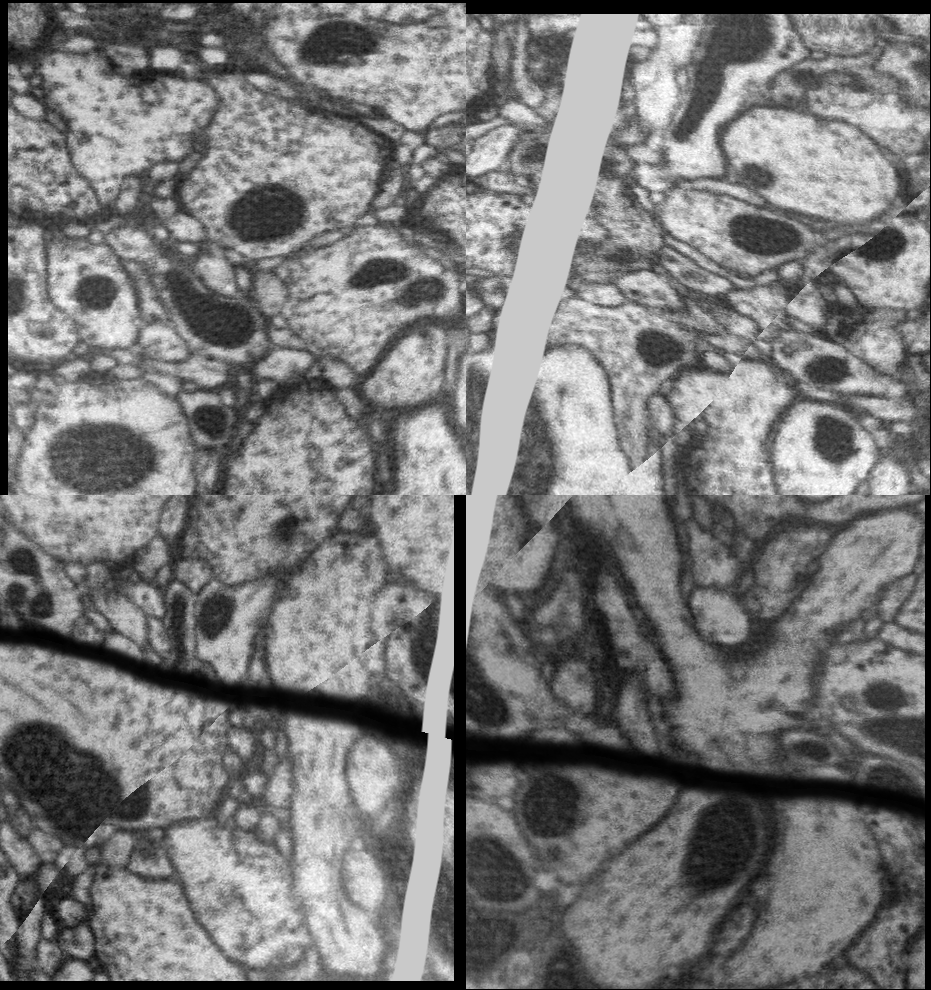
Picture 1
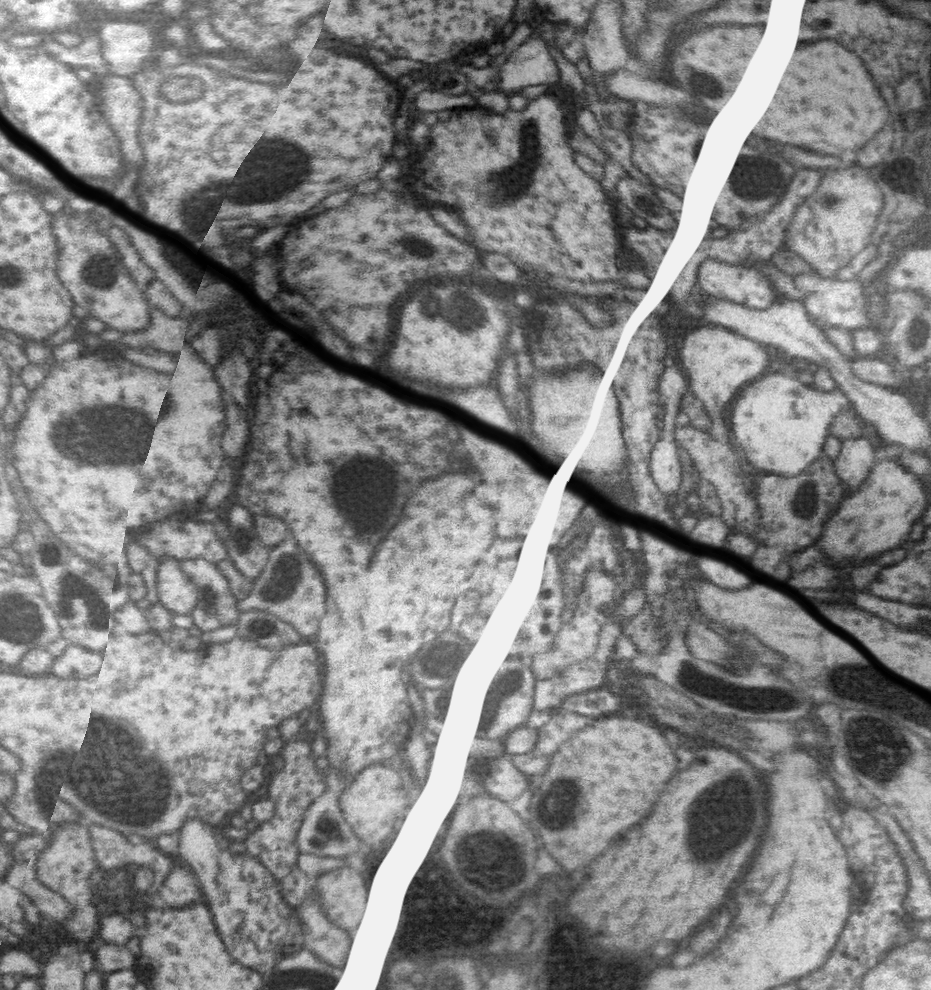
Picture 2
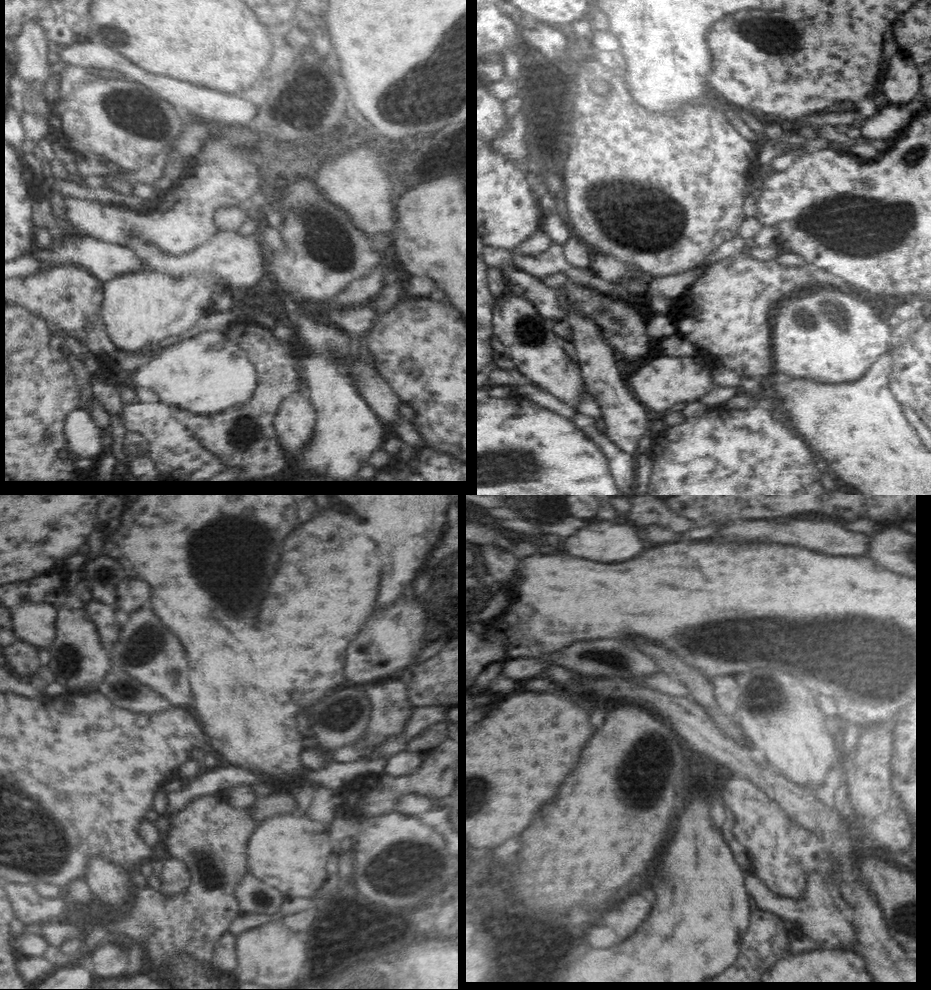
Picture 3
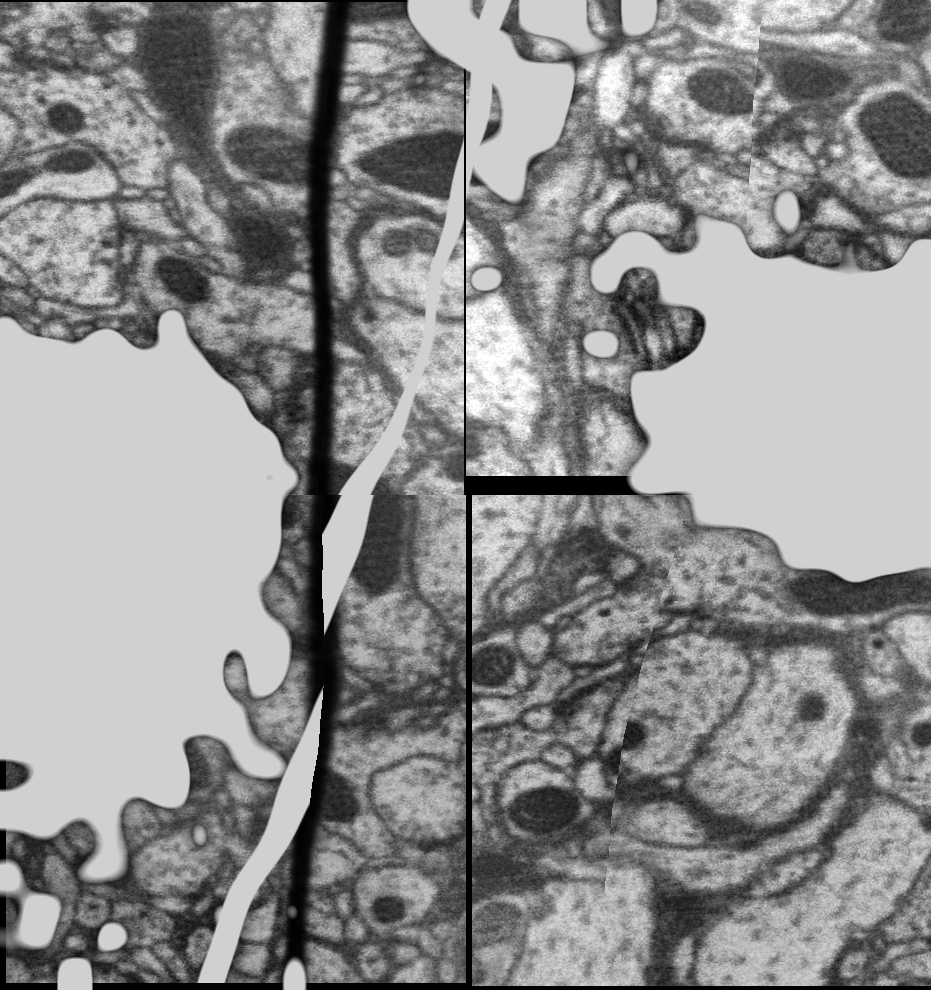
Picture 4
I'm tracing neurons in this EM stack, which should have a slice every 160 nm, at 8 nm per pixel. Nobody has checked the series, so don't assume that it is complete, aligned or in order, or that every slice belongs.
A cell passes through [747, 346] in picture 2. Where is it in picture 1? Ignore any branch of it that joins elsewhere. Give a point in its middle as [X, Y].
[732, 479]

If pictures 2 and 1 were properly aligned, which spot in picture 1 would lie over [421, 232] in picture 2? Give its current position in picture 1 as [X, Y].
[401, 263]

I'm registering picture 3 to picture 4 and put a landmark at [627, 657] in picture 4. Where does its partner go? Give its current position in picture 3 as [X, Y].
[479, 685]

